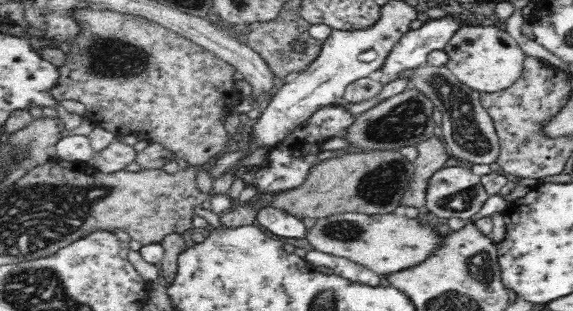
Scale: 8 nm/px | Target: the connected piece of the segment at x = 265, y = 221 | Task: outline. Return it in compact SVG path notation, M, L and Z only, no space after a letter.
M270 205L260 207L256 218L262 227L266 227L278 237L302 239L306 235L306 228L302 220Z

